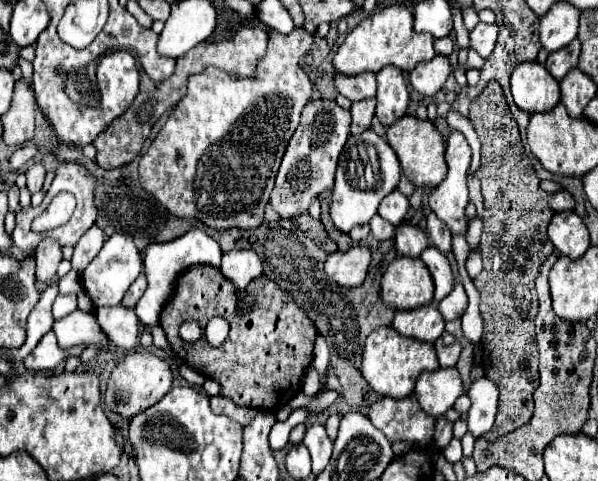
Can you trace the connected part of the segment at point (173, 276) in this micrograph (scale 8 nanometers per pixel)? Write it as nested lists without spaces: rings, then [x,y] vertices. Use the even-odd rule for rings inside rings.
[[[191,229],[185,235],[181,235],[179,239],[173,239],[169,243],[151,243],[145,249],[145,255],[143,255],[143,273],[149,281],[149,287],[147,287],[147,291],[143,293],[143,297],[139,299],[139,303],[135,307],[135,313],[137,313],[139,321],[143,325],[149,325],[149,327],[159,323],[159,315],[165,307],[165,301],[169,301],[173,291],[175,291],[177,277],[181,273],[185,273],[189,267],[193,267],[193,265],[219,267],[219,263],[221,263],[221,249],[219,249],[217,241],[211,239],[201,229]]]

